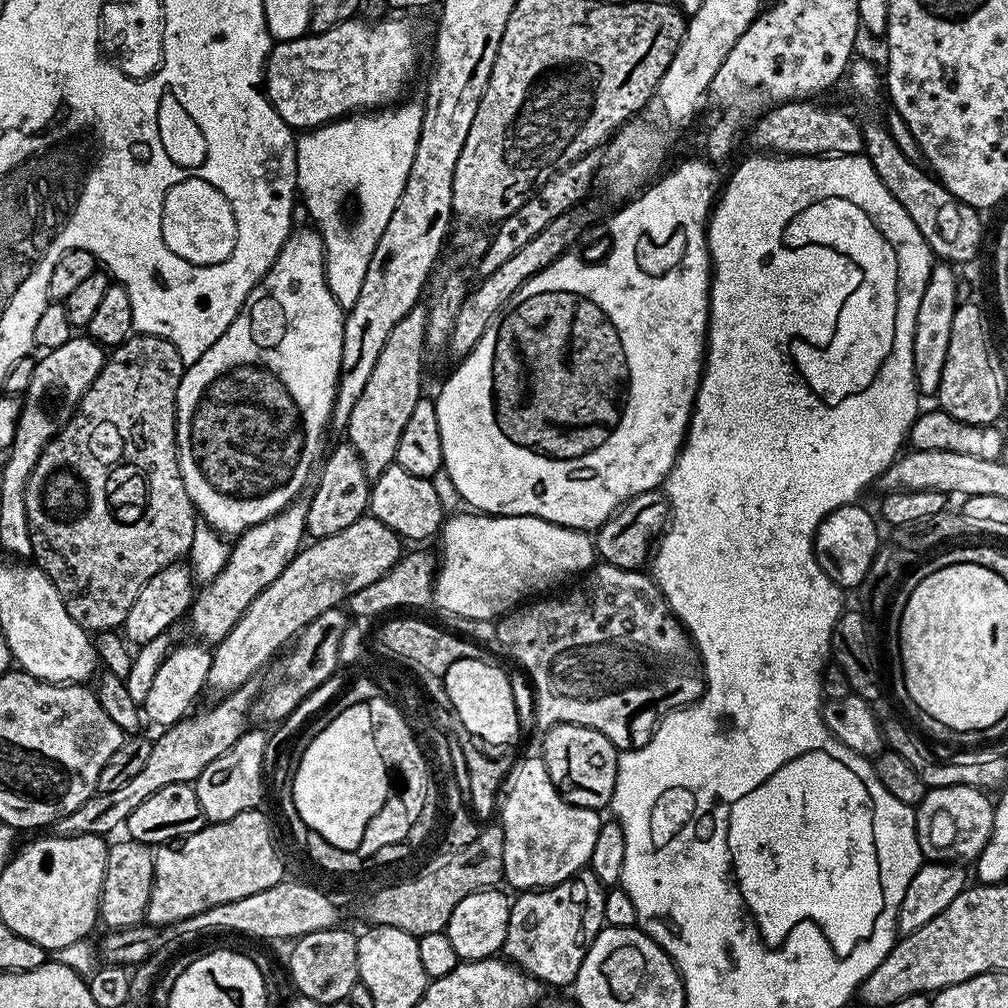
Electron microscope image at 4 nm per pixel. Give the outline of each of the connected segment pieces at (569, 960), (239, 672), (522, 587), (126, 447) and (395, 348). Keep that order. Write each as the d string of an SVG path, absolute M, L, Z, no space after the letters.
M585 870L571 876L553 888L538 888L524 890L519 893L517 900L511 901L508 909L508 929L504 939L503 955L517 968L528 972L539 980L541 985L568 984L575 981L578 970L594 942L594 938L605 927L604 922L604 893L605 886L591 870Z
M365 514L346 526L346 530L338 530L338 534L312 540L307 546L301 547L296 557L286 566L286 570L282 570L282 574L278 574L278 578L274 578L274 582L270 582L270 586L266 586L266 590L262 590L262 594L258 594L254 602L250 602L242 618L238 618L234 630L230 630L230 634L226 634L226 638L222 638L211 649L212 661L207 687L220 692L216 694L227 694L245 687L251 681L248 679L264 663L267 665L285 645L295 640L306 625L318 618L318 614L326 614L326 610L341 607L354 594L358 594L358 590L370 586L370 582L378 582L378 578L386 575L400 561L400 544L402 545L401 537L390 530L390 526L378 522L371 514Z
M464 510L445 519L439 540L434 604L442 611L449 612L452 616L461 616L464 620L495 621L529 598L539 597L555 589L552 588L555 584L579 577L598 560L593 537L588 532L563 528L537 516L490 516Z
M133 334L116 345L68 425L42 450L26 482L31 559L57 587L70 616L89 633L119 629L138 590L158 570L183 561L194 542L198 513L186 494L176 456L176 399L185 367L180 351L161 336Z
M417 306L406 314L406 318L402 318L402 322L398 322L398 326L394 326L394 330L390 330L390 338L386 338L386 346L382 346L378 362L374 362L374 374L370 374L358 402L354 402L354 411L350 413L346 440L356 451L369 481L377 480L382 470L395 464L402 430L406 430L406 422L410 422L414 406L418 406L422 399L420 375L424 372L426 357L424 339L427 321L427 307Z

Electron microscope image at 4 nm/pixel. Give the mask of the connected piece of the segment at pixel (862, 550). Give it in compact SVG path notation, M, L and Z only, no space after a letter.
M853 502L844 504L838 510L834 510L822 521L816 531L816 541L814 542L814 551L816 552L816 561L818 566L822 566L822 570L827 576L838 585L841 590L859 589L860 584L866 578L866 574L870 570L870 562L874 562L877 552L882 547L882 539L880 540L880 532L876 529L876 520L864 508L859 508L859 503Z

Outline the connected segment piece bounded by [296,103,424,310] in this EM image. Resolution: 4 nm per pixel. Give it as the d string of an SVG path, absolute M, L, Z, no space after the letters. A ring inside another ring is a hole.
M419 103L403 104L388 106L371 114L349 114L330 124L323 124L321 128L301 131L296 136L296 190L302 208L304 204L305 210L316 219L315 227L324 237L326 282L330 286L330 294L334 294L345 310L358 302L362 278L366 278L366 266L370 266L374 246L378 246L378 238L382 238L382 230L386 230L386 222L390 222L390 214L394 214L394 206L398 206L402 190L406 190L406 178L410 178L410 165L414 162L424 109ZM347 192L356 195L360 217L344 224L343 218L336 213L336 207L343 202Z

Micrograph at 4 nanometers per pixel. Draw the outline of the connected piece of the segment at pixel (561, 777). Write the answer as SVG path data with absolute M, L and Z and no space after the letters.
M555 724L543 733L542 759L554 786L574 806L604 810L612 803L618 778L618 749L598 730L577 724Z

